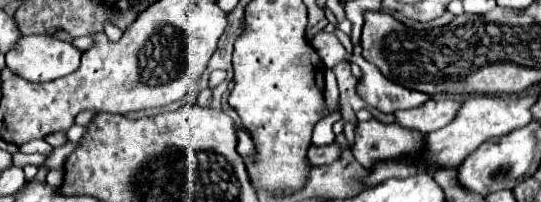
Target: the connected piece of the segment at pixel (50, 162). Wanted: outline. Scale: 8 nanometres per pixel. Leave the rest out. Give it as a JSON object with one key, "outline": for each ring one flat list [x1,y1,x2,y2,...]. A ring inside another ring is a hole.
{"outline":[[67,142,60,148,54,148,52,153,50,154,51,156,48,156,45,161,45,167,48,170,58,169,62,167,66,159,78,147,78,145,79,143]]}

